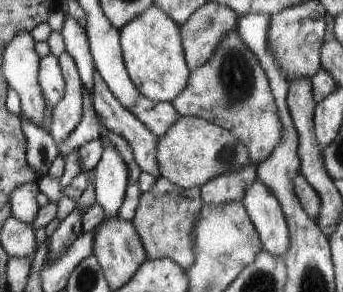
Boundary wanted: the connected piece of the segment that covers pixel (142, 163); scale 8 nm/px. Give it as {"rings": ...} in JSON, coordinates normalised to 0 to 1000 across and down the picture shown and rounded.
{"rings":[[[274,236],[271,250],[271,366],[280,373],[277,380],[300,432],[312,438],[315,452],[338,452],[344,466],[356,466],[373,486],[385,510],[385,527],[394,534],[394,558],[411,589],[461,610],[464,575],[455,555],[455,517],[464,473],[449,466],[443,449],[431,445],[429,432],[420,432],[420,421],[408,418],[402,401],[394,401],[370,370],[362,370],[347,342],[338,342],[338,332],[327,322],[327,312],[280,236]]]}

